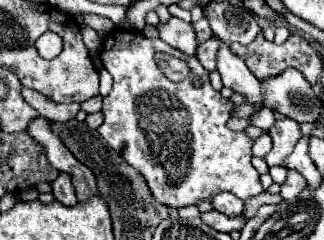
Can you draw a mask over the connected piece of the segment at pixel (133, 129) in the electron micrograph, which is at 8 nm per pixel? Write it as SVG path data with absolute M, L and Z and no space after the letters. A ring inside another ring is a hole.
M117 29L105 39L103 45L103 67L113 75L113 89L107 97L103 97L103 115L105 121L99 127L101 137L117 151L121 157L135 167L145 179L153 193L153 197L167 207L185 207L195 205L201 199L211 201L211 197L219 191L229 191L239 199L249 199L263 191L259 173L251 165L251 147L253 139L245 131L233 131L227 127L227 121L233 117L235 105L229 99L223 99L219 91L215 91L209 83L209 71L197 61L195 55L185 55L171 45L165 45L159 37L147 39L139 31ZM163 51L173 57L179 57L189 63L191 73L181 83L169 81L155 63L155 53ZM201 79L201 87L195 87L193 81Z

